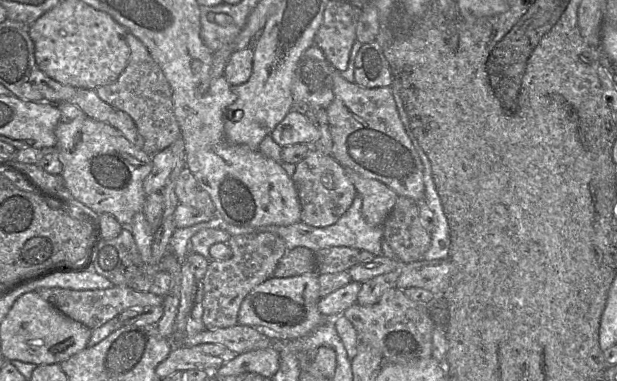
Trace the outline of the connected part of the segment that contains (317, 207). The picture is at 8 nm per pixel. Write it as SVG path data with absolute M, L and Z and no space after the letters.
M313 148L296 164L292 179L301 204L301 221L313 227L336 223L351 206L357 191L346 169L333 157Z

